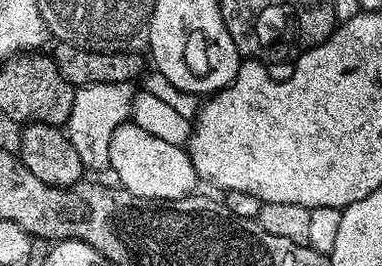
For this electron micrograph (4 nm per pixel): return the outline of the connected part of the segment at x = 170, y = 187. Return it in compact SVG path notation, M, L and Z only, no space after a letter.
M134 123L119 125L117 131L113 131L107 161L115 172L114 180L122 188L145 199L172 201L190 197L196 192L195 184L201 181L184 146L165 143L165 139L157 139L157 135L149 135L149 131L141 131L141 127Z

